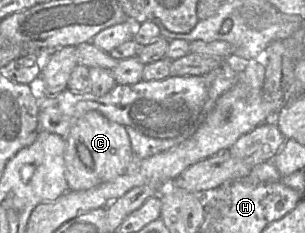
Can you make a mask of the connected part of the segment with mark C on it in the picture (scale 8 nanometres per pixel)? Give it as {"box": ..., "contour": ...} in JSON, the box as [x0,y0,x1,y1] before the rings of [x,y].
{"box":[64,111,134,191],"contour":[[[89,111],[77,119],[65,139],[64,177],[71,191],[88,190],[123,175],[134,159],[126,127],[108,120],[98,111]]]}

